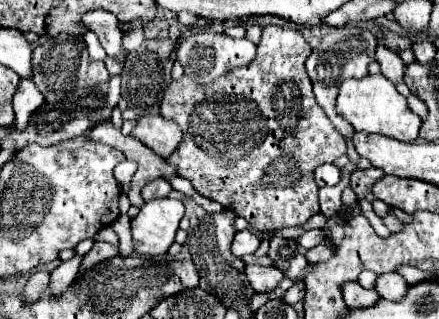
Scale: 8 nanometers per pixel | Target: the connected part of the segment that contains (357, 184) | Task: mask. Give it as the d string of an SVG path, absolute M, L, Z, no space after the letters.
M368 167L368 169L358 169L350 175L350 187L354 189L354 193L358 195L358 199L366 199L366 201L374 201L372 197L372 185L384 177L384 173L376 167Z

